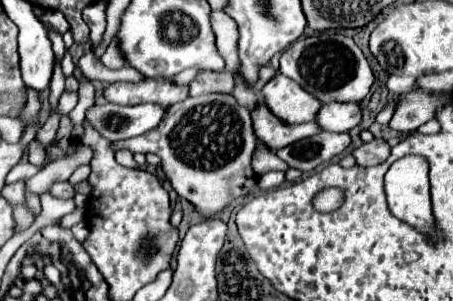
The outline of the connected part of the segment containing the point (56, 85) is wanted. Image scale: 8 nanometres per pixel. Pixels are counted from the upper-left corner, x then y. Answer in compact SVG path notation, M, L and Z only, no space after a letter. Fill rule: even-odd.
M56 61L54 75L52 75L52 81L50 81L50 105L52 105L52 109L56 107L62 93L64 93L64 73L62 73L60 61Z

